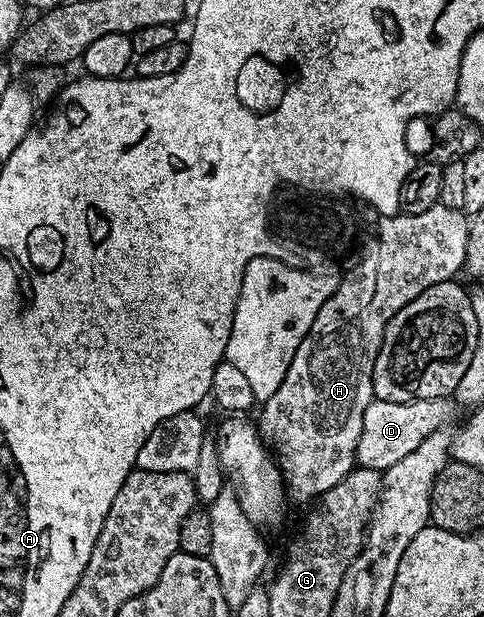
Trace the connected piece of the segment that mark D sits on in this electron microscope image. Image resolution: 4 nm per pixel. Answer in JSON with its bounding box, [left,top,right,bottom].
[355,399,455,474]

